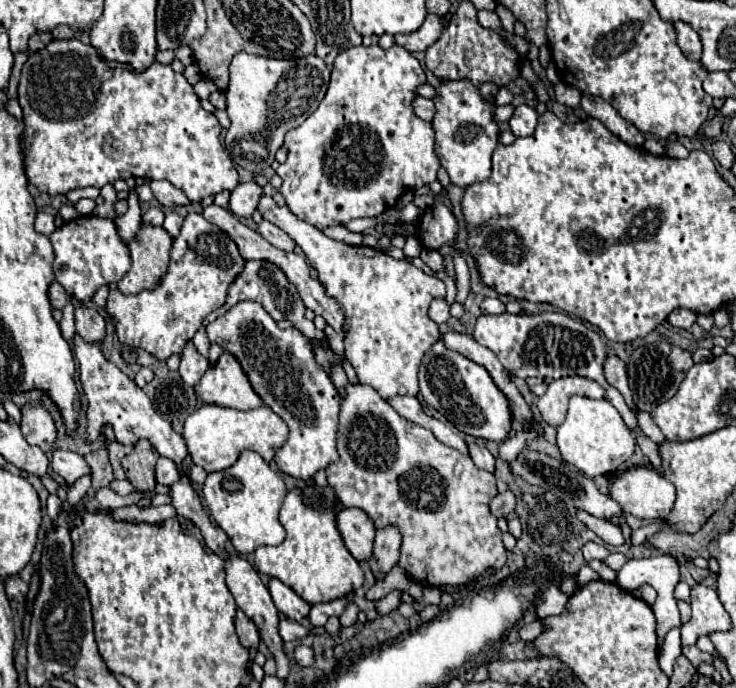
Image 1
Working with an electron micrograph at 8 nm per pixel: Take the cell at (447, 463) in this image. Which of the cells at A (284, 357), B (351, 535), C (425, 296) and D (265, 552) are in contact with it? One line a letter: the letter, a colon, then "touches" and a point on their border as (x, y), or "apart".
A: touches (336, 435)
B: touches (365, 514)
C: touches (375, 390)
D: touches (335, 495)

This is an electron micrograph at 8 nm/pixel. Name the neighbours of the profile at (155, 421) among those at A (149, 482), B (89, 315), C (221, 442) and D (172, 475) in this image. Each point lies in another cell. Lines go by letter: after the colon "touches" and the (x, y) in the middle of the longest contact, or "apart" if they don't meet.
A: touches (150, 443)
B: touches (86, 342)
C: touches (185, 443)
D: touches (172, 460)

